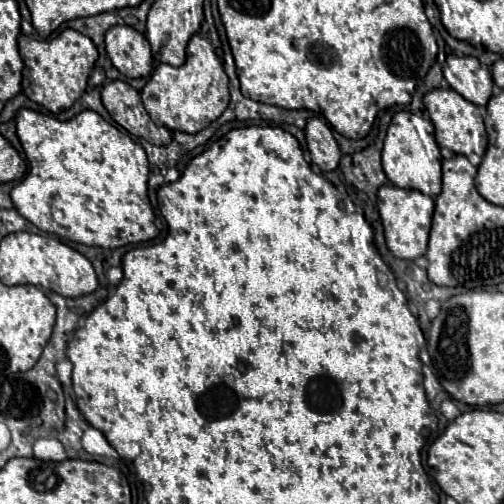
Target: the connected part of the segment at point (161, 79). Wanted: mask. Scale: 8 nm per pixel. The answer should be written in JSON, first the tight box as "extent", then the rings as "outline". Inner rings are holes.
{"extent":[140,34,230,134],"outline":[[[194,34],[188,42],[186,62],[178,68],[170,64],[158,64],[140,94],[144,108],[154,124],[188,134],[196,134],[208,128],[210,122],[214,122],[228,108],[230,102],[228,76],[222,68],[222,62],[214,54],[212,44],[200,34]]]}

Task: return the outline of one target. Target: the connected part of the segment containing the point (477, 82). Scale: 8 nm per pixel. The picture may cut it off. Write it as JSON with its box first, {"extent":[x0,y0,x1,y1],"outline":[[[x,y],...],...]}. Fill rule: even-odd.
{"extent":[442,54,492,106],"outline":[[[449,54],[442,66],[448,84],[476,106],[486,106],[492,96],[492,76],[488,66],[484,66],[474,56]]]}

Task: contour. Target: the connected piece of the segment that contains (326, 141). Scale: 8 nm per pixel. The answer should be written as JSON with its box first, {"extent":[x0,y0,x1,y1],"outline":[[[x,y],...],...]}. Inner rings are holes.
{"extent":[306,116,342,172],"outline":[[[316,116],[306,120],[306,144],[312,162],[322,170],[322,172],[332,172],[336,170],[342,154],[340,148],[332,136],[332,130],[328,124]]]}

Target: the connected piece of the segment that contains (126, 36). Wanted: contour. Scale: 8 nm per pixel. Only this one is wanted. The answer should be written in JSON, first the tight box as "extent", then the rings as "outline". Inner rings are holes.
{"extent":[106,26,152,78],"outline":[[[130,26],[106,30],[106,54],[114,68],[128,78],[142,78],[152,72],[152,52],[146,36]]]}

